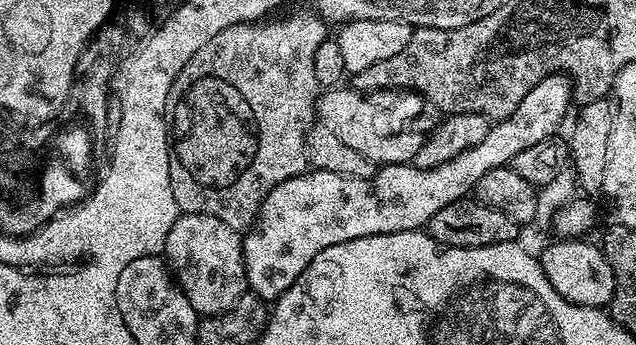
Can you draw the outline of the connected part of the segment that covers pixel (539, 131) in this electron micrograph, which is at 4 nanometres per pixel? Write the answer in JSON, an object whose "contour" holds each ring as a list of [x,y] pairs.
{"contour":[[[547,74],[538,84],[534,84],[534,88],[530,92],[526,92],[526,100],[522,100],[522,104],[518,104],[518,108],[510,116],[499,119],[495,124],[489,125],[486,136],[478,144],[474,144],[474,148],[466,148],[460,154],[454,156],[446,164],[438,164],[434,168],[422,168],[421,170],[414,164],[403,162],[402,164],[394,164],[393,166],[381,166],[377,169],[373,178],[343,178],[338,176],[338,172],[326,172],[315,168],[309,169],[303,174],[294,176],[290,180],[286,180],[282,184],[278,184],[266,196],[266,200],[260,205],[260,210],[256,214],[254,225],[243,235],[244,244],[244,263],[246,264],[246,276],[248,277],[248,290],[265,300],[275,300],[281,298],[283,294],[290,288],[290,284],[294,284],[298,280],[298,276],[302,276],[302,272],[314,260],[314,256],[318,256],[318,252],[322,252],[326,248],[330,248],[334,244],[346,244],[355,238],[365,238],[366,236],[378,236],[379,234],[393,234],[394,232],[406,232],[407,230],[419,230],[427,227],[428,222],[434,216],[434,212],[438,212],[441,208],[446,208],[446,204],[454,204],[459,198],[467,198],[475,191],[478,180],[482,180],[482,176],[486,176],[486,172],[490,172],[490,168],[498,168],[499,166],[507,166],[514,160],[514,156],[518,156],[518,152],[523,152],[526,148],[531,148],[534,144],[542,144],[542,140],[553,137],[557,133],[556,130],[564,122],[564,117],[568,114],[568,105],[574,102],[574,83],[567,74]]]}

